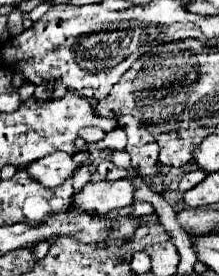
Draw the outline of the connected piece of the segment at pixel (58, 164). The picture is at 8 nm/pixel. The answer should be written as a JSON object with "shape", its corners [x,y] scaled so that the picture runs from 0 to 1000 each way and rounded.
{"shape":[[[237,551],[164,587],[146,587],[137,601],[110,601],[110,616],[155,638],[155,652],[183,652],[183,667],[201,667],[210,681],[247,681],[265,667],[283,667],[338,616],[347,616],[347,587],[329,580],[320,558],[301,551]]]}

